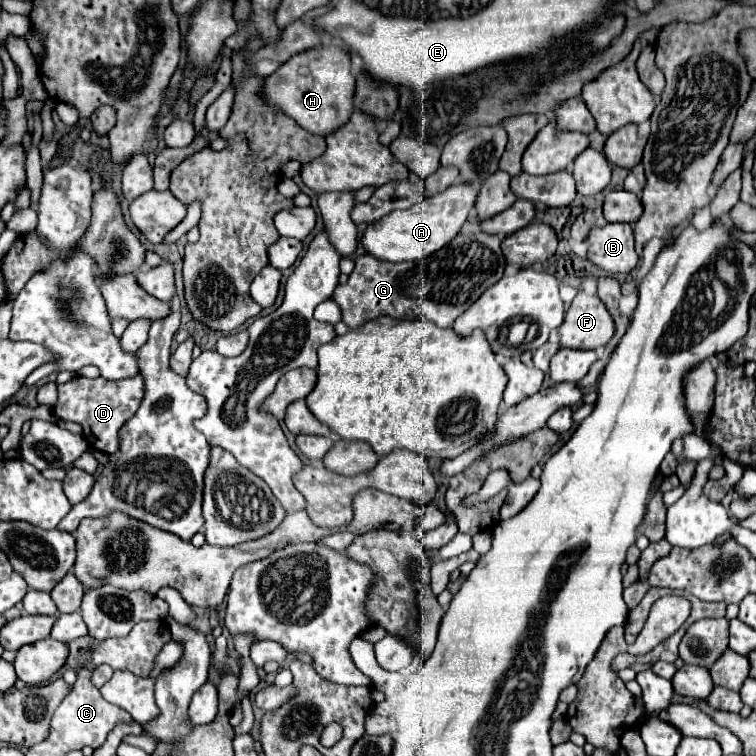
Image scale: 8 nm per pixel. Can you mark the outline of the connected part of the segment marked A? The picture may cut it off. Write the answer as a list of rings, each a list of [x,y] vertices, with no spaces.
[[[460,181],[454,183],[450,189],[416,203],[410,209],[404,211],[396,209],[366,227],[362,237],[364,251],[380,261],[390,261],[390,263],[424,259],[430,253],[442,249],[442,245],[450,243],[458,235],[462,223],[468,219],[470,209],[474,207],[476,195],[478,195],[478,187],[474,183]]]

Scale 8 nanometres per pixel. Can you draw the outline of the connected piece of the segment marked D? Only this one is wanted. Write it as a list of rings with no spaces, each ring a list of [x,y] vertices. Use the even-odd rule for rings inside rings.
[[[74,377],[72,381],[58,385],[58,403],[54,405],[54,415],[64,421],[74,421],[82,425],[82,435],[92,449],[104,453],[118,451],[118,429],[132,417],[132,413],[140,407],[144,397],[144,379],[132,377],[122,381],[108,381],[104,377],[86,379]]]

